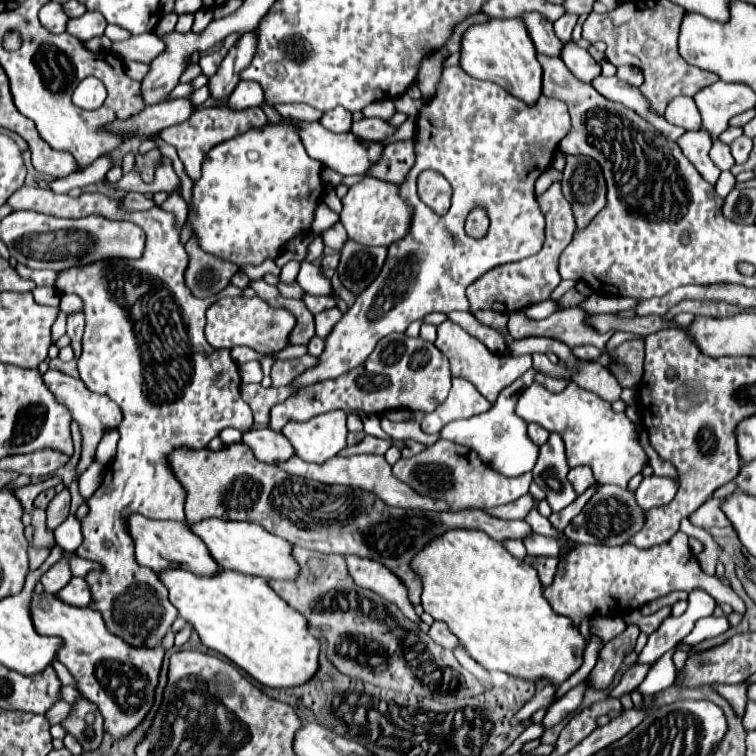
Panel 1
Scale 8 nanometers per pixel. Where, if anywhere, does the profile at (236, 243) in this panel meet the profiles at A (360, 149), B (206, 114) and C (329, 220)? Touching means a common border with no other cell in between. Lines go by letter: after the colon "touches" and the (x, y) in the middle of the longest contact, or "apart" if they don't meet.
A: touches (304, 146)
B: touches (225, 140)
C: touches (314, 215)

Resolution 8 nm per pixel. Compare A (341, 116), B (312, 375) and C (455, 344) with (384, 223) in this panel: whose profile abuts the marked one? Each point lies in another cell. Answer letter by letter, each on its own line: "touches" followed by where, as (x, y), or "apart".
A: apart
B: touches (412, 216)
C: apart

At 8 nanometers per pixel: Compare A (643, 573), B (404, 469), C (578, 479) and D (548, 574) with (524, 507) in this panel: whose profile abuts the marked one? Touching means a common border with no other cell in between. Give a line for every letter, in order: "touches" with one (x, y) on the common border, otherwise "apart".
A: apart
B: touches (514, 499)
C: apart
D: apart

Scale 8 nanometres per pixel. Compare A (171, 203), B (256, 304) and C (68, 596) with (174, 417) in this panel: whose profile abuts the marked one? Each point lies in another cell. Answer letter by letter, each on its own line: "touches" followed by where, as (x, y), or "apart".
A: touches (173, 217)
B: touches (205, 322)
C: touches (89, 591)

